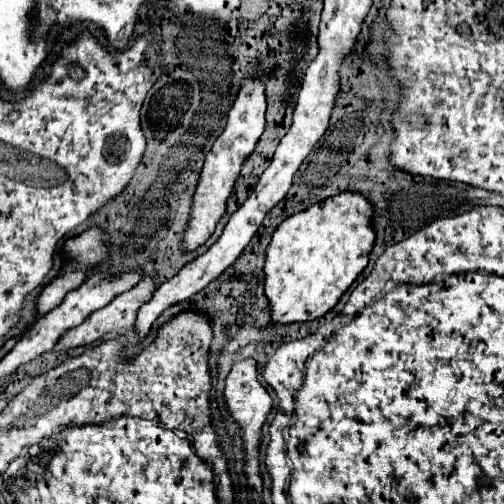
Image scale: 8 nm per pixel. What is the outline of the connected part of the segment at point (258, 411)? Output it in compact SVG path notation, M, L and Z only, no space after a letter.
M245 359L245 361L239 361L233 365L233 369L225 381L225 393L223 395L225 395L225 401L229 405L231 415L235 417L235 421L239 421L239 425L245 433L243 439L245 439L245 447L247 447L247 463L245 463L245 473L247 473L248 478L247 487L261 497L263 477L259 471L259 431L261 431L269 411L273 409L273 399L259 381L259 371L257 371L255 359Z

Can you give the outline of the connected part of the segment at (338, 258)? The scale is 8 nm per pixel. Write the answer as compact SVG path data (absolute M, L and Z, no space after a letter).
M343 191L341 195L333 195L321 203L311 205L305 211L287 217L277 227L269 243L265 261L265 295L271 303L273 323L313 321L335 307L341 295L351 287L351 283L363 273L363 269L369 263L369 255L375 245L373 217L375 207L363 193Z

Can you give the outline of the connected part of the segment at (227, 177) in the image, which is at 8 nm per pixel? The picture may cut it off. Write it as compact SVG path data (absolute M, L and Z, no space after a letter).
M247 81L241 87L241 91L227 115L227 125L225 125L223 133L217 137L213 149L205 157L201 179L199 179L199 185L197 185L197 191L193 197L189 229L185 233L187 249L199 247L213 233L217 221L225 213L225 201L231 195L231 189L241 171L241 165L247 159L247 155L255 149L263 129L265 129L265 87L259 81Z

